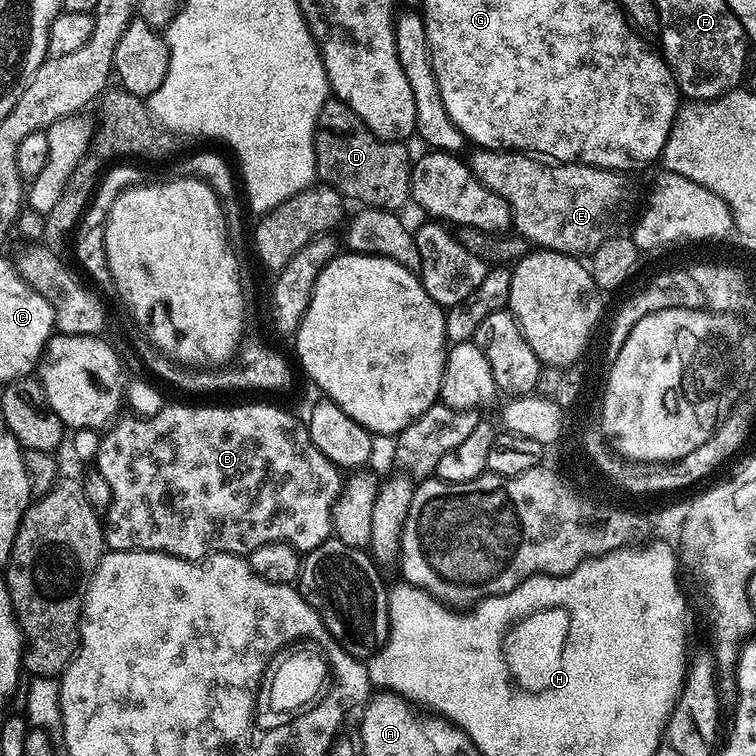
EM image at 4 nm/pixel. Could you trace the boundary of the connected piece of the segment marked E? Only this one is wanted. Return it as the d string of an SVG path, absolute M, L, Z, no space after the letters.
M479 146L471 149L473 152L466 156L466 163L470 171L482 181L494 194L501 196L510 206L512 211L512 228L515 229L523 239L527 240L529 245L535 246L540 250L549 252L561 252L567 256L577 258L591 253L593 248L597 248L603 240L609 240L610 237L617 235L621 231L620 223L624 220L624 215L628 212L628 184L623 180L619 171L610 168L594 168L590 164L581 164L579 162L545 162L539 155L529 154L527 152L517 152L506 148L482 148Z

